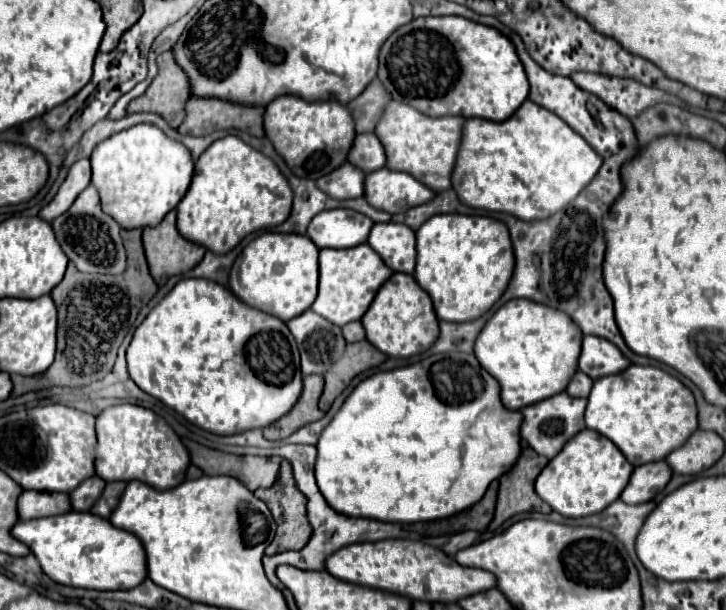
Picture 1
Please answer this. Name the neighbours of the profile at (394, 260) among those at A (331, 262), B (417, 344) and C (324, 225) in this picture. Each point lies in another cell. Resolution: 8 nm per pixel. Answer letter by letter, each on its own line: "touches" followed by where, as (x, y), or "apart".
A: touches (379, 256)
B: touches (403, 272)
C: touches (369, 232)

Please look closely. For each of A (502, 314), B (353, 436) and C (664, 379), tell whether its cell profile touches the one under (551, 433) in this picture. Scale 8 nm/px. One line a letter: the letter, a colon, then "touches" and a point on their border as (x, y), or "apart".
A: touches (543, 399)
B: touches (520, 424)
C: touches (584, 413)

